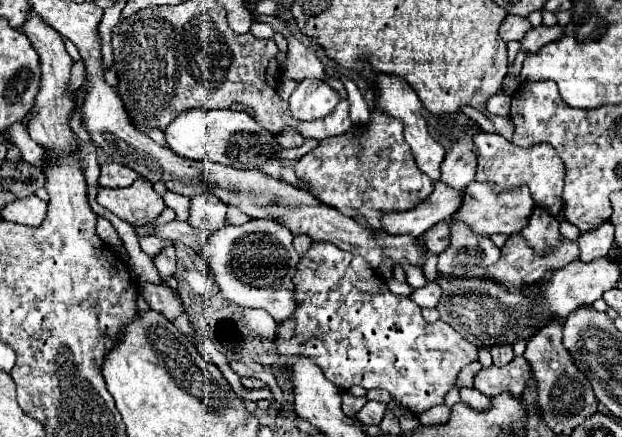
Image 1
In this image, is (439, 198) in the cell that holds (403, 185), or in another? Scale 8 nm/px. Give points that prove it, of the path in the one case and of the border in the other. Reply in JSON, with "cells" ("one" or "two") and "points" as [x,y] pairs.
{"cells":"two","points":[[380,231],[382,228],[381,214],[383,212],[407,211],[417,207],[432,193],[435,182]]}

